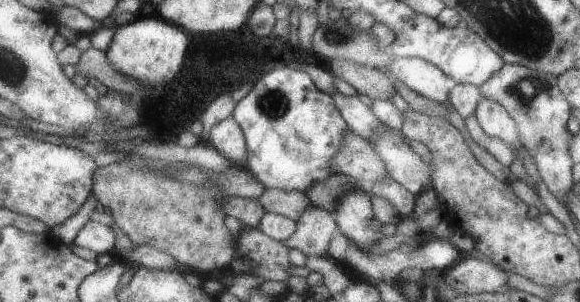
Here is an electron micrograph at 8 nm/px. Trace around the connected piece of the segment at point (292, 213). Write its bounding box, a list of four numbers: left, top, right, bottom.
[260,188,312,221]

